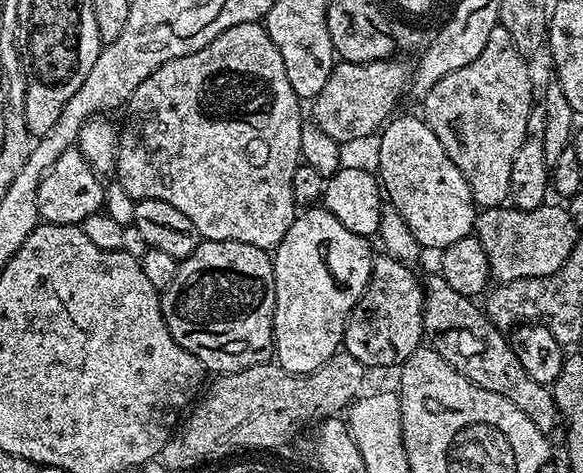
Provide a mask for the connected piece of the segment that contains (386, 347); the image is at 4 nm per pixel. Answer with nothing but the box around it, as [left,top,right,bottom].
[342,254,424,370]

